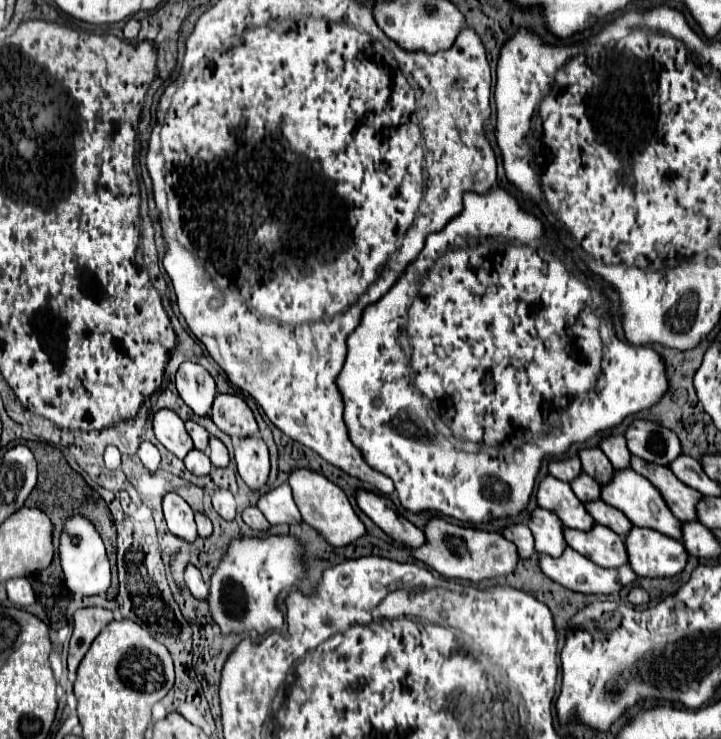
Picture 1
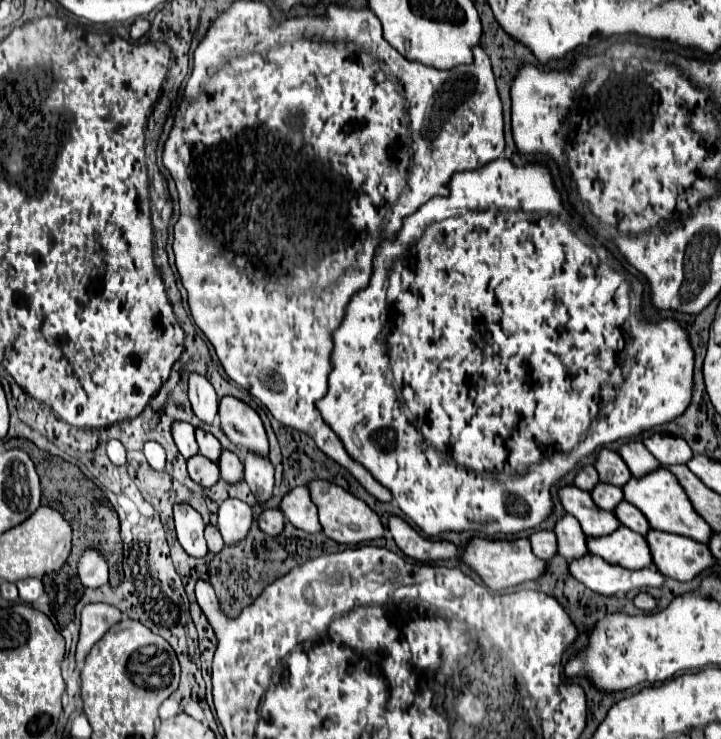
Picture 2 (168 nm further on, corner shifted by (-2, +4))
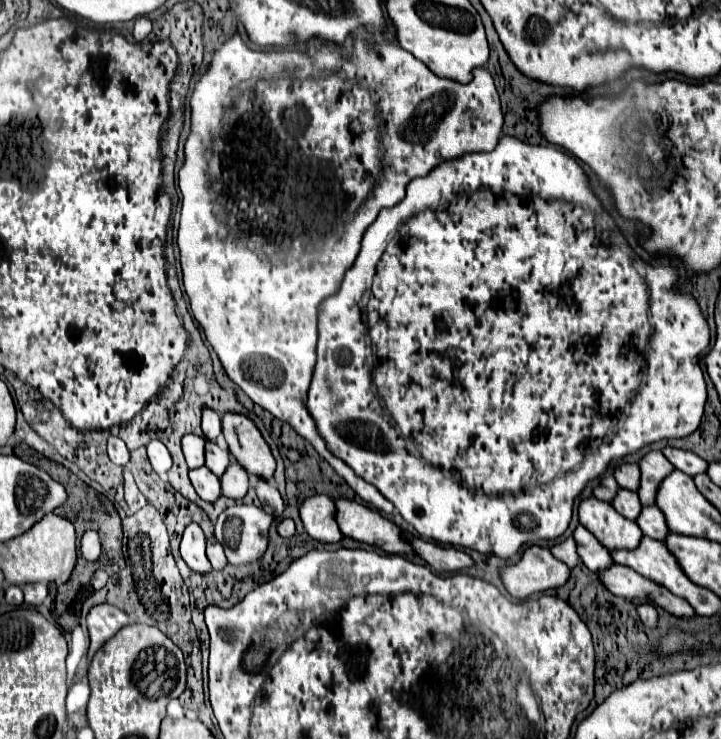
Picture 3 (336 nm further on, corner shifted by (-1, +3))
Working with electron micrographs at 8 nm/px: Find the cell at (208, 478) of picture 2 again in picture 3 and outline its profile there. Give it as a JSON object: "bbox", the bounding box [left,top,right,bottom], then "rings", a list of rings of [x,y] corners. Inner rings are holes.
{"bbox":[189,467,221,501],"rings":[[[199,467],[199,469],[191,469],[189,471],[189,479],[197,491],[197,495],[205,501],[217,501],[217,497],[221,495],[221,485],[219,485],[219,477],[211,475],[211,471],[207,471],[207,467]]]}

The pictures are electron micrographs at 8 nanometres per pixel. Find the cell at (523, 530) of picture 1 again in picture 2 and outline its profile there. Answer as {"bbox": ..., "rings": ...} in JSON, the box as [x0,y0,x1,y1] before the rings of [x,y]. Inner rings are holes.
{"bbox":[530,530,558,560],"rings":[[[548,530],[534,532],[534,534],[530,536],[530,542],[532,542],[534,554],[536,554],[538,558],[550,560],[550,558],[556,556],[556,552],[558,552],[558,542],[556,542],[556,534],[554,534],[554,532],[548,532]]]}

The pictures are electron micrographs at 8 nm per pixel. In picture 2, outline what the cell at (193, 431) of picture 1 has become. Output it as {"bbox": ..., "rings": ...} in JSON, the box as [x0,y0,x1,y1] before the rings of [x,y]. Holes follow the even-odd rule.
{"bbox":[196,430,222,462],"rings":[[[196,430],[196,440],[198,440],[198,446],[200,446],[200,454],[210,458],[212,462],[218,462],[220,454],[222,454],[222,446],[220,442],[210,434],[210,432],[204,432],[204,430]]]}

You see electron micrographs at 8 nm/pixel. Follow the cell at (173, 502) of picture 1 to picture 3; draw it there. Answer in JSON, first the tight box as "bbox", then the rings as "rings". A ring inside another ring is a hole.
{"bbox":[181,523,211,573],"rings":[[[191,523],[183,531],[181,539],[181,557],[189,565],[189,569],[197,573],[209,573],[211,563],[205,555],[205,535],[197,523]]]}

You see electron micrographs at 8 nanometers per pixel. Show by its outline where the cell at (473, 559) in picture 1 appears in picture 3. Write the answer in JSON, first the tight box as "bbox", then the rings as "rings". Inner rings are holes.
{"bbox":[499,545,569,599],"rings":[[[533,545],[525,549],[515,565],[501,567],[499,575],[513,597],[525,599],[533,593],[561,587],[569,577],[569,567],[557,561],[549,549]]]}

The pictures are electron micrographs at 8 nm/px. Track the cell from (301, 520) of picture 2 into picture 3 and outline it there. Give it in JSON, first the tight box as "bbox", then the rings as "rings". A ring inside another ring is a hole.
{"bbox":[299,495,343,543],"rings":[[[311,495],[303,499],[299,507],[299,515],[309,537],[325,543],[335,543],[343,535],[335,523],[335,505],[327,495]]]}

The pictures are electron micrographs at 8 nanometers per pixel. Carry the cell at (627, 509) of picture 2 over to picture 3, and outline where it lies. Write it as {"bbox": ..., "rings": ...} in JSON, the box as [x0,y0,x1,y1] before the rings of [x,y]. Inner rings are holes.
{"bbox":[635,505,669,541],"rings":[[[645,505],[643,511],[639,513],[639,519],[635,519],[635,523],[643,531],[643,535],[647,535],[651,539],[663,541],[665,535],[669,533],[669,529],[665,525],[665,519],[663,519],[663,513],[657,507],[653,507],[653,505],[649,505],[649,507]]]}

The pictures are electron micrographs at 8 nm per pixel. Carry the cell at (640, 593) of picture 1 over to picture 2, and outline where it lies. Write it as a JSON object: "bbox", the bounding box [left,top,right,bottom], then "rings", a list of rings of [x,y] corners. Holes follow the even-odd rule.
{"bbox":[634,592,656,612],"rings":[[[640,592],[640,594],[634,598],[634,604],[636,604],[636,608],[640,608],[640,610],[644,610],[644,612],[652,612],[652,610],[656,608],[656,600],[654,600],[650,594],[646,594],[646,592]]]}

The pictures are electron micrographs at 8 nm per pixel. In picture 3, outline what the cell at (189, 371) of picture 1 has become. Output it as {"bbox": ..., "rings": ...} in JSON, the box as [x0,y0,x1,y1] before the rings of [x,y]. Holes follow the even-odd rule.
{"bbox":[201,407,221,441],"rings":[[[203,407],[203,417],[201,417],[201,427],[203,433],[209,441],[215,441],[217,435],[221,433],[221,415],[213,411],[211,407]]]}

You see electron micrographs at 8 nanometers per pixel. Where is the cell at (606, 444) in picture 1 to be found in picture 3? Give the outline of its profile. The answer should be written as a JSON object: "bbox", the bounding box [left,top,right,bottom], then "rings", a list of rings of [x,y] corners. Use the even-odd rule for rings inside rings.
{"bbox":[639,451,675,505],"rings":[[[649,451],[641,461],[639,461],[639,469],[641,469],[641,483],[639,483],[639,499],[643,505],[653,505],[655,501],[655,491],[659,487],[659,483],[675,469],[661,451]]]}

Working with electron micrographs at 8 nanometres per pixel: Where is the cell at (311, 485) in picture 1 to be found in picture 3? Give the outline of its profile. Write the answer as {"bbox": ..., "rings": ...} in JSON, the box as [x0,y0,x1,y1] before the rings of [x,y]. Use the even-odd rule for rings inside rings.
{"bbox":[333,499,413,555],"rings":[[[333,499],[335,501],[335,519],[343,537],[375,545],[387,553],[413,555],[411,547],[401,539],[401,529],[385,519],[379,511],[355,503],[351,499]]]}

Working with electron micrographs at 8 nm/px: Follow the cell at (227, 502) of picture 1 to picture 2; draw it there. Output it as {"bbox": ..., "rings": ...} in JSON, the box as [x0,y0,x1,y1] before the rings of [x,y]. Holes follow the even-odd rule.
{"bbox":[218,498,254,546],"rings":[[[228,498],[220,504],[218,530],[228,546],[242,542],[248,536],[252,522],[254,522],[254,512],[246,502],[238,498]]]}

